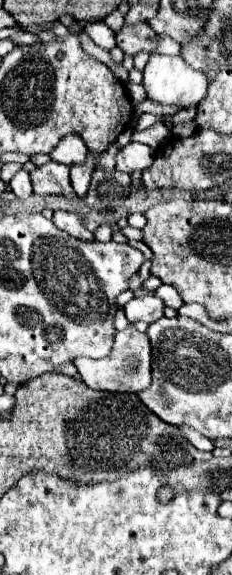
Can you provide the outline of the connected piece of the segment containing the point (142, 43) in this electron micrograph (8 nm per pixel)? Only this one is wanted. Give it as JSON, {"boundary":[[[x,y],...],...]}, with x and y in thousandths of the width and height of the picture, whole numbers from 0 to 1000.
{"boundary":[[[595,38],[595,42],[534,42],[500,56],[500,73],[534,87],[534,94],[578,97],[603,87],[664,90],[681,63],[629,38]]]}

